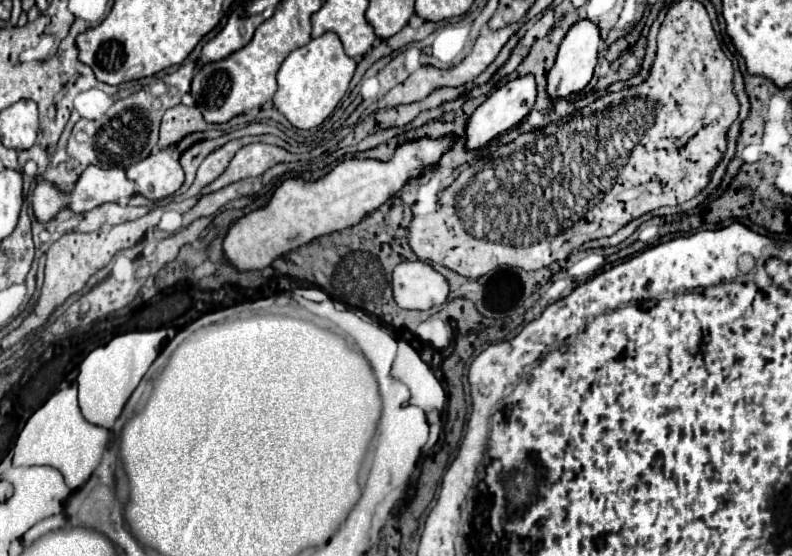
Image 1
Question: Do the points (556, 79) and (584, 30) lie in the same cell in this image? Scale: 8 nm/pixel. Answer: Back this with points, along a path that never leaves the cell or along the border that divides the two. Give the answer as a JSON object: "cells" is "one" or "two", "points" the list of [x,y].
{"cells":"one","points":[[555,78]]}

